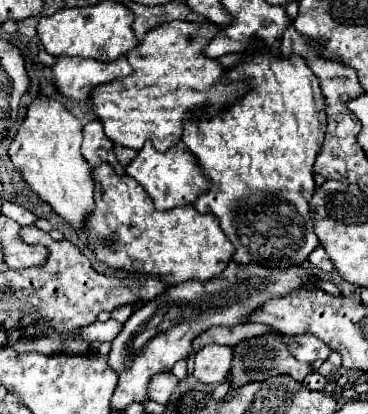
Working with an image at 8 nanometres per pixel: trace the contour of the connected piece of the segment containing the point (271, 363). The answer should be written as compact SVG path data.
M266 334L260 338L252 338L246 342L240 342L238 346L234 346L234 362L232 362L232 370L230 370L230 378L232 378L232 388L240 388L248 382L256 382L256 380L266 380L270 376L276 374L288 374L294 380L302 382L308 376L310 364L302 364L298 362L286 348L286 344L282 342L282 338Z

